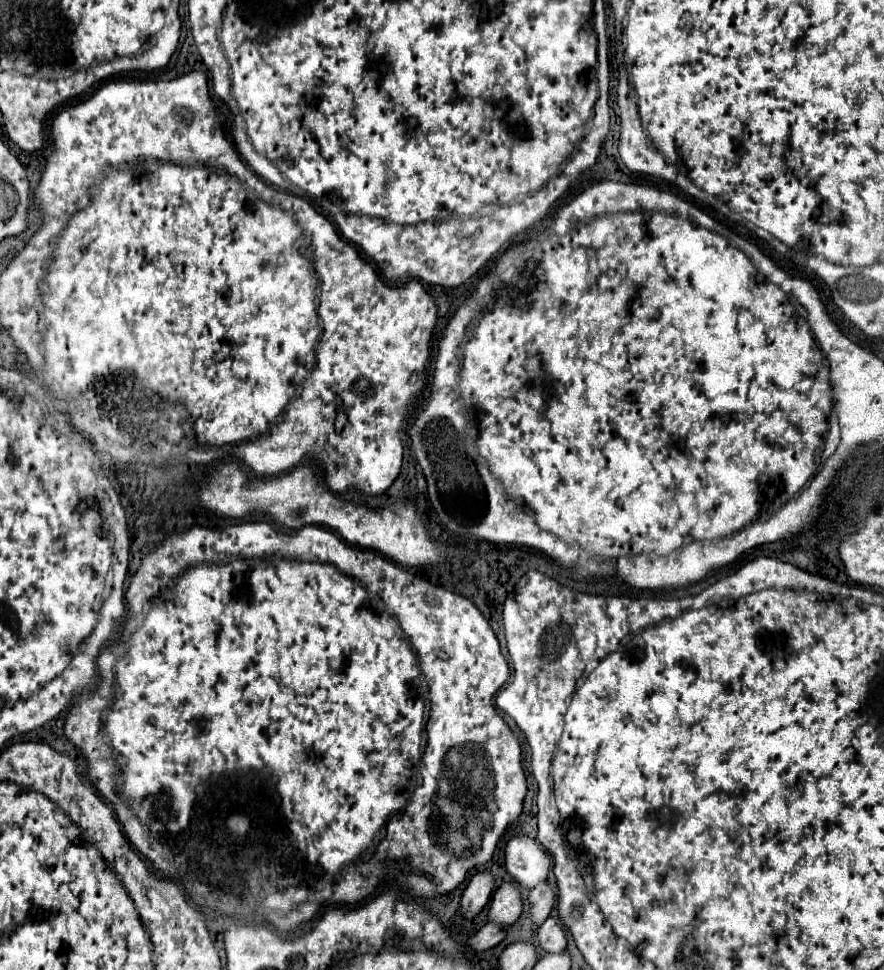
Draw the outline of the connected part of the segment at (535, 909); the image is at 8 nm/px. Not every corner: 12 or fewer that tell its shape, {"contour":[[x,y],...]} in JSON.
{"contour":[[547,882],[531,890],[533,922],[539,926],[555,906],[555,892]]}

